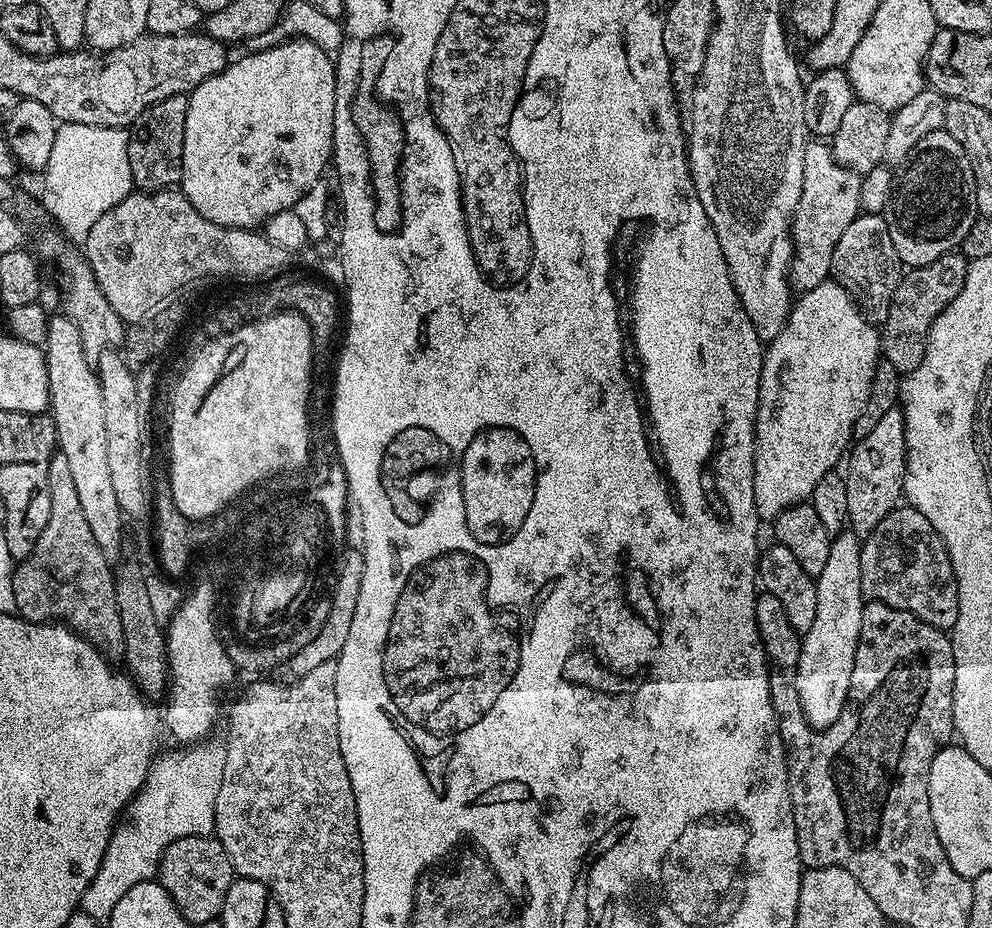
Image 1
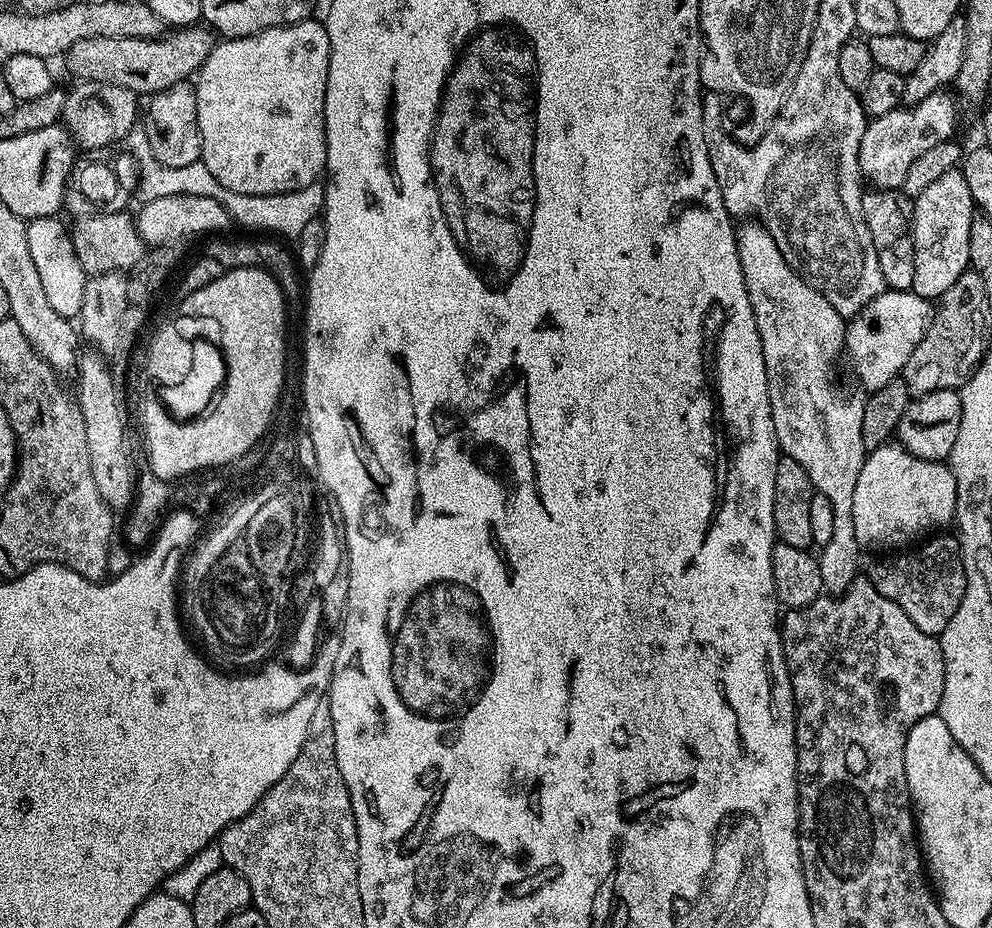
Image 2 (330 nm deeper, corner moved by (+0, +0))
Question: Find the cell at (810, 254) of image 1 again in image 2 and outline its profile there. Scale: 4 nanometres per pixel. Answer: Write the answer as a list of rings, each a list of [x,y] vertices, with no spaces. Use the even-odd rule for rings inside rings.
[[[941,90],[930,94],[930,98],[922,98],[922,102],[901,106],[890,114],[869,119],[858,146],[861,177],[865,181],[873,180],[871,183],[877,188],[903,189],[906,173],[914,163],[914,158],[930,150],[930,146],[946,142],[957,135],[956,104],[957,97],[951,91]]]

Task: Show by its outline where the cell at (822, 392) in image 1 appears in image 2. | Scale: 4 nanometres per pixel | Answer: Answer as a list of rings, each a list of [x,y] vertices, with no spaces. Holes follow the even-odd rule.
[[[885,290],[847,321],[843,355],[846,360],[848,356],[848,364],[860,379],[865,393],[886,386],[886,382],[897,379],[903,373],[910,354],[914,354],[914,346],[918,346],[926,334],[933,311],[933,301],[923,300],[911,290]]]

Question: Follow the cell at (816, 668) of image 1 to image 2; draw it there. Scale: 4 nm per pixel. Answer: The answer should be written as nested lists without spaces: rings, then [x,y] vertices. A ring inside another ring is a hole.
[[[744,222],[736,228],[738,258],[742,262],[742,274],[746,278],[746,290],[750,306],[754,310],[758,324],[758,334],[762,341],[763,362],[766,364],[767,393],[770,397],[771,417],[774,423],[775,438],[781,453],[798,462],[812,479],[815,491],[830,498],[834,509],[834,534],[830,542],[819,549],[818,559],[822,570],[824,592],[839,594],[854,582],[858,575],[862,549],[854,534],[854,486],[864,465],[866,449],[862,442],[862,413],[864,403],[852,396],[836,376],[836,360],[841,359],[844,349],[845,317],[838,314],[826,298],[814,286],[806,283],[796,269],[790,267],[787,258],[778,250],[774,238],[759,222]]]

